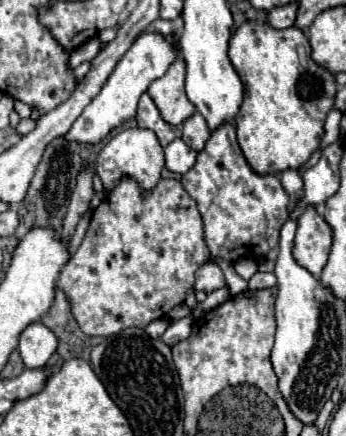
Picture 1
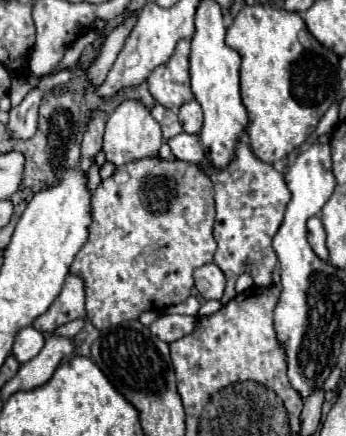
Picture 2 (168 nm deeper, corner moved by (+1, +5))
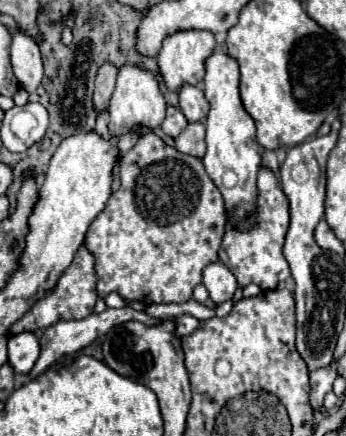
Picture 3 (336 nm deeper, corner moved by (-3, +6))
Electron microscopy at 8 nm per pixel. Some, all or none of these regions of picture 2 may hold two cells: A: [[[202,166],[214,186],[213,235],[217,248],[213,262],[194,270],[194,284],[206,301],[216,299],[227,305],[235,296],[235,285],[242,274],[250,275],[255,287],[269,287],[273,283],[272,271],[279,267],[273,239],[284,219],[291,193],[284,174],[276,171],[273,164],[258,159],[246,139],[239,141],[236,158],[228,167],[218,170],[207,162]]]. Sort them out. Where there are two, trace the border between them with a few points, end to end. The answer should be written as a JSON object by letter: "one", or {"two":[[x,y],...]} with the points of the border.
{"A":{"two":[[213,261],[225,277],[224,290],[218,299]]}}

